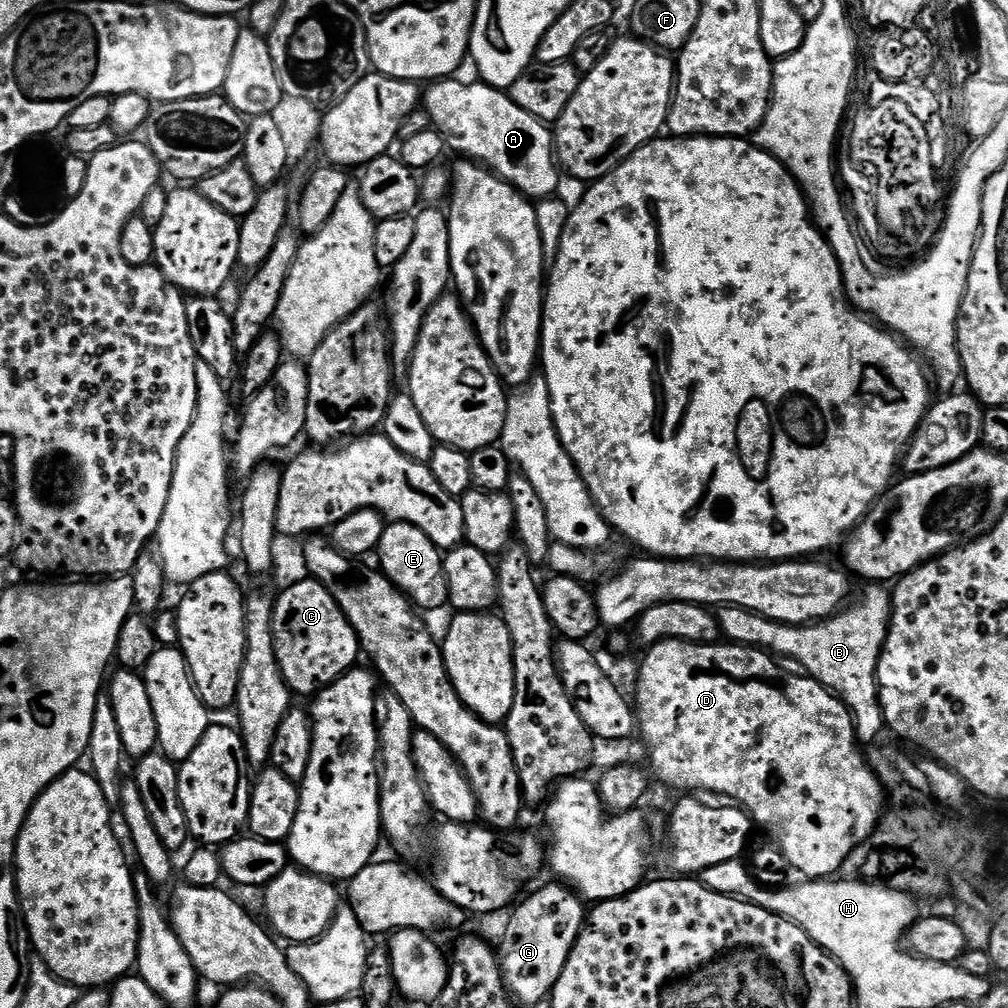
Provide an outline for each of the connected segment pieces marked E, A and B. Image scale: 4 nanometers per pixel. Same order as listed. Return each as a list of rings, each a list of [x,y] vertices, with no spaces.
[[[403,522],[389,523],[380,539],[379,556],[379,571],[407,596],[417,609],[425,608],[428,612],[436,612],[448,604],[448,583],[444,573],[442,549],[434,546],[434,542],[430,542],[430,538],[426,538],[426,534],[418,530],[418,526]]]
[[[460,79],[433,80],[422,92],[422,110],[431,118],[432,128],[440,133],[445,145],[461,152],[461,157],[471,158],[495,172],[501,180],[529,198],[551,197],[562,177],[561,169],[554,159],[553,129],[545,121],[534,118],[534,114],[526,114],[526,110],[515,104],[507,91],[492,88],[483,82],[467,84]]]
[[[868,586],[864,593],[853,599],[835,616],[807,626],[775,624],[765,616],[756,616],[745,608],[721,608],[718,612],[720,631],[729,641],[762,648],[777,657],[785,656],[796,664],[801,664],[803,671],[824,688],[836,693],[848,706],[852,720],[856,724],[856,739],[861,745],[875,745],[880,739],[880,731],[885,731],[884,711],[880,709],[880,697],[876,690],[876,667],[880,661],[880,652],[884,649],[884,640],[888,637],[888,619],[892,616],[892,598],[889,589],[884,586]]]

